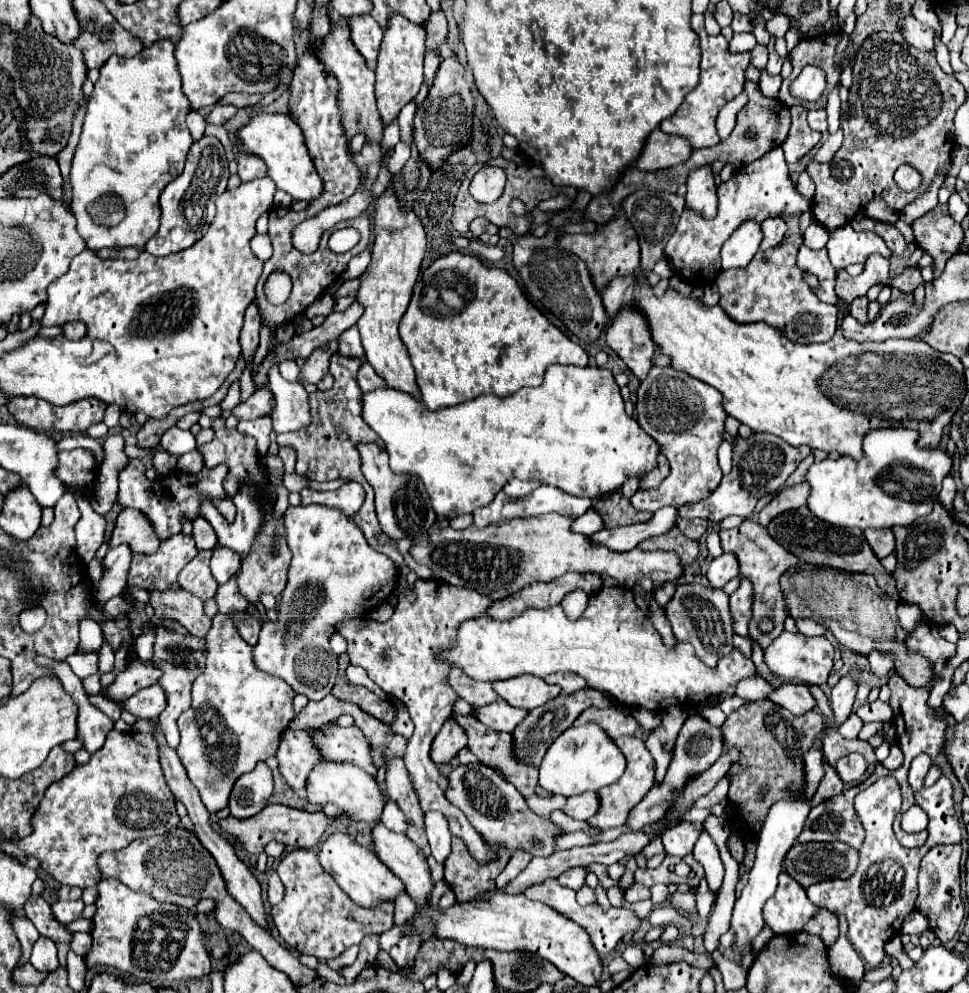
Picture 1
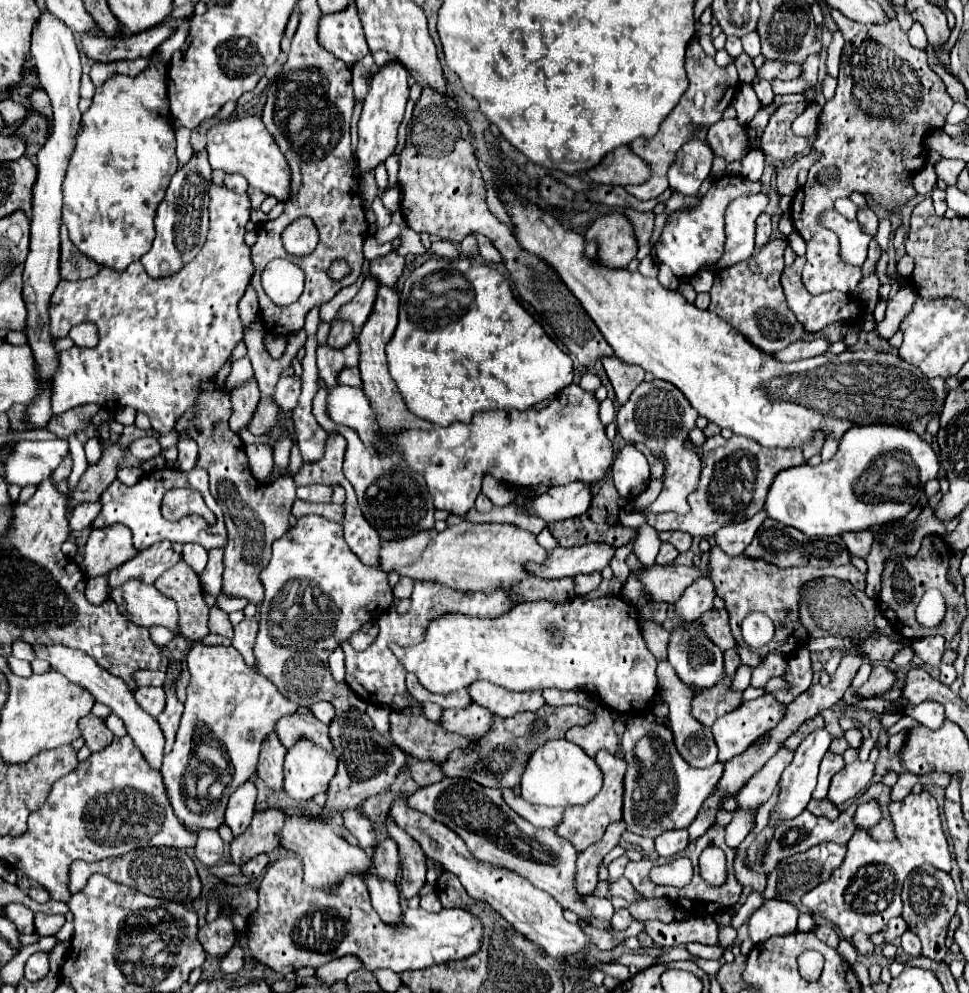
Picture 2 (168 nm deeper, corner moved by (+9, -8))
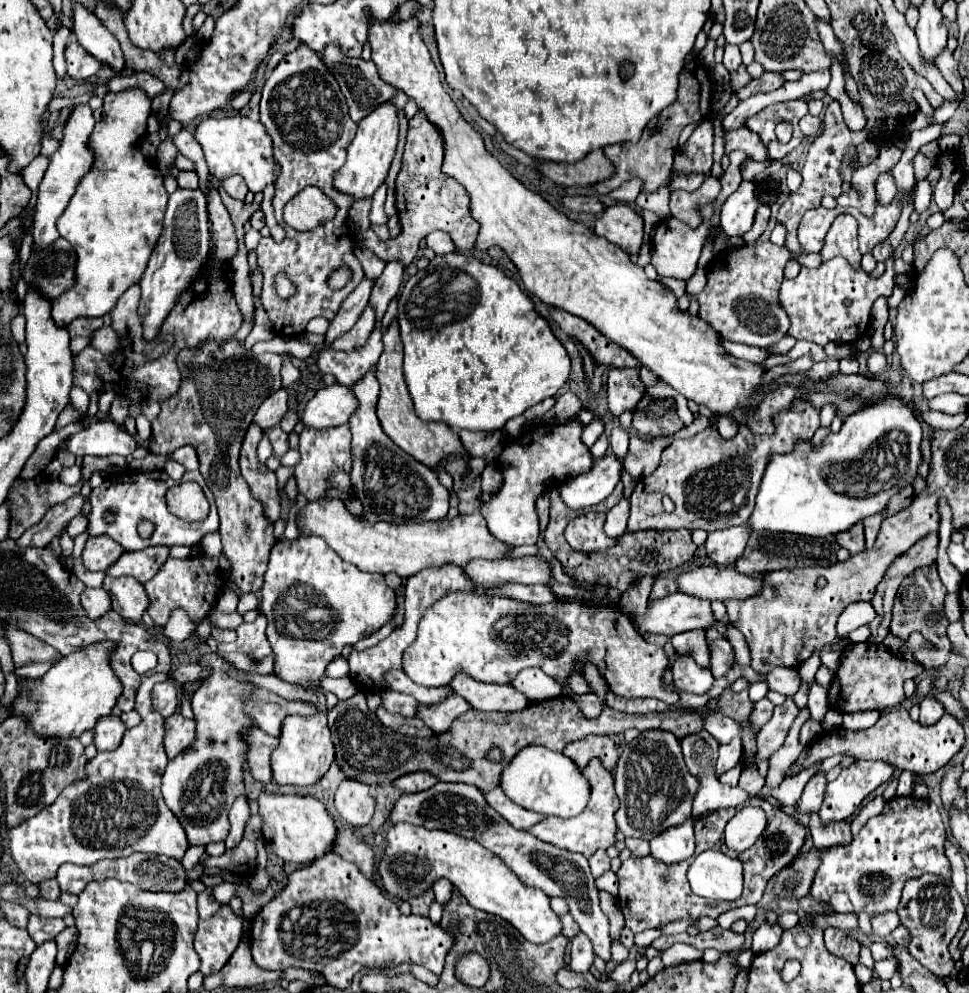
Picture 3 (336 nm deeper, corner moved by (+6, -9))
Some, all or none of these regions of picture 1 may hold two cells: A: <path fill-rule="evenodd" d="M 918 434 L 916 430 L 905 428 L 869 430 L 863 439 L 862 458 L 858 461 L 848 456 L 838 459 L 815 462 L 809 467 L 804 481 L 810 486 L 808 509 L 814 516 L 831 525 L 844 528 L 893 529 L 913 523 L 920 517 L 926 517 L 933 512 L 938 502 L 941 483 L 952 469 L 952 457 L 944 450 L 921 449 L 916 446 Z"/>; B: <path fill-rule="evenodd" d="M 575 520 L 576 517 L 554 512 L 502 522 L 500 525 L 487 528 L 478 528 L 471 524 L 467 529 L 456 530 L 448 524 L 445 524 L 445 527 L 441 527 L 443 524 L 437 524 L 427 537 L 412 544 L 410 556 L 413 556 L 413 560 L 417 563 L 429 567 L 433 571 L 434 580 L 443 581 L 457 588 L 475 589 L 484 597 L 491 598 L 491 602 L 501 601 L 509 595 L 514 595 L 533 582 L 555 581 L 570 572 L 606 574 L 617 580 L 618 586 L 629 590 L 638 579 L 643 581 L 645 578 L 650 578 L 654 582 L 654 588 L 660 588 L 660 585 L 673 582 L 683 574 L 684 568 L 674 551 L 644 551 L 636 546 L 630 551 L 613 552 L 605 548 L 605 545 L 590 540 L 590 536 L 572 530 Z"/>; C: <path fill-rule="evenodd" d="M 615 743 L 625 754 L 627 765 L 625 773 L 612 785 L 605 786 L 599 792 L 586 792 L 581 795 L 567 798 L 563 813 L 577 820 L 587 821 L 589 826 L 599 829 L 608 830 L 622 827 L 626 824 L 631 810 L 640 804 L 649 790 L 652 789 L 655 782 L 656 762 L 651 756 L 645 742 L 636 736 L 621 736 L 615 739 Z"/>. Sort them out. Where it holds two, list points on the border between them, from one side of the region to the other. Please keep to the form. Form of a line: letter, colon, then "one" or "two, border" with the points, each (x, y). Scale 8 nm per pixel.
A: one
B: one
C: two, border (598, 792), (600, 806), (587, 821)

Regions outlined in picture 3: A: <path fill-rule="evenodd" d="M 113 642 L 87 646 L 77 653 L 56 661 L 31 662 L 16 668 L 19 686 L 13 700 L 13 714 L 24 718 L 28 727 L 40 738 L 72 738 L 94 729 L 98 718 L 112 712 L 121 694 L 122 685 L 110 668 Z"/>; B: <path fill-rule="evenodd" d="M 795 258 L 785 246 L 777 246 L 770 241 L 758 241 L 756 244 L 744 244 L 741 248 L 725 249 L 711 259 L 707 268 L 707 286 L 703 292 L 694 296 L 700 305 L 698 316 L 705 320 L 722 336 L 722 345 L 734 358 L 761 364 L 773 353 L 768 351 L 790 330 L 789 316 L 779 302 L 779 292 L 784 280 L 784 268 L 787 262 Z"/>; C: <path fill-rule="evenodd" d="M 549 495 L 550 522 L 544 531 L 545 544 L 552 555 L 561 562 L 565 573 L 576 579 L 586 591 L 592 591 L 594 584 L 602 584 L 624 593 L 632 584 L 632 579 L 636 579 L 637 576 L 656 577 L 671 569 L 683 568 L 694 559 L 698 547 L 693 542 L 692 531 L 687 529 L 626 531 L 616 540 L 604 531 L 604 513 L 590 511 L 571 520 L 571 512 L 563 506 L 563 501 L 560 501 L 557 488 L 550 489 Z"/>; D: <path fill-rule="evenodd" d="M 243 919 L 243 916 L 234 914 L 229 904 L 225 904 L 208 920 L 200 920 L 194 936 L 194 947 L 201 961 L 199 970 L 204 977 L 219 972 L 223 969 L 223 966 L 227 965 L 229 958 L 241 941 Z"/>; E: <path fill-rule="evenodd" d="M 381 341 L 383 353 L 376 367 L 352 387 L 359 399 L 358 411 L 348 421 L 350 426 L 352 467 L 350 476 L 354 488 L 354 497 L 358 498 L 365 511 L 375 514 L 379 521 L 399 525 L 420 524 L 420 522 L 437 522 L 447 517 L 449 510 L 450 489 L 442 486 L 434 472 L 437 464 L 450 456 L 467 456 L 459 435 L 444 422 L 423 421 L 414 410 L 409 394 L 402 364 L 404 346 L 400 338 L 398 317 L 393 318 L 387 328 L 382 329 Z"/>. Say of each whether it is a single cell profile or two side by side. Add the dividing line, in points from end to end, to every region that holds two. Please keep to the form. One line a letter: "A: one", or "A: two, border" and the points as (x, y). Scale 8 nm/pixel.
A: two, border (51, 664), (45, 673), (39, 677), (33, 678), (20, 675), (18, 677)
B: two, border (722, 339), (745, 344), (767, 349)
C: two, border (570, 519), (564, 528), (564, 537), (579, 551), (604, 549), (617, 540)
D: one
E: two, border (376, 367), (374, 375), (379, 392), (375, 412), (383, 432), (396, 445), (433, 469)

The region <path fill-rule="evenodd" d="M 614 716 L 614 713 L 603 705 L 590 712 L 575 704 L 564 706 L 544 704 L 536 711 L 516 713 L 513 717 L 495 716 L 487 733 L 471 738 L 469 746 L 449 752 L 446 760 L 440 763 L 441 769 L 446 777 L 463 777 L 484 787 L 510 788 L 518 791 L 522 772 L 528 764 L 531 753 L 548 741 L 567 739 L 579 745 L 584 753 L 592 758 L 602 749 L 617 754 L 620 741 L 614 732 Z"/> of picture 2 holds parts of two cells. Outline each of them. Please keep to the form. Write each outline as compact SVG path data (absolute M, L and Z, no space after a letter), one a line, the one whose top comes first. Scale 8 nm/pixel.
M544 704L536 711L516 713L513 717L495 716L487 733L471 738L469 746L449 752L446 760L440 763L441 769L446 777L463 777L484 787L510 788L518 791L522 772L535 749L542 747L548 741L565 739L571 727L588 725L593 719L595 719L593 712L575 704L564 706Z
M599 705L593 715L595 719L588 725L571 727L565 739L579 745L592 758L602 749L617 754L620 741L614 732L614 713L606 706Z

